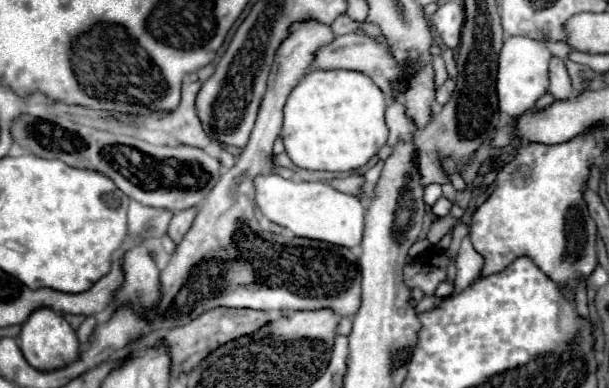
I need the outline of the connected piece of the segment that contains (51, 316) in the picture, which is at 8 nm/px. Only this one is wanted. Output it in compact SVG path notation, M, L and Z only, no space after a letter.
M35 309L35 313L31 313L31 317L21 327L19 347L29 365L33 365L39 371L65 367L79 357L79 341L75 331L67 323L67 319L61 313L55 313L53 309Z

